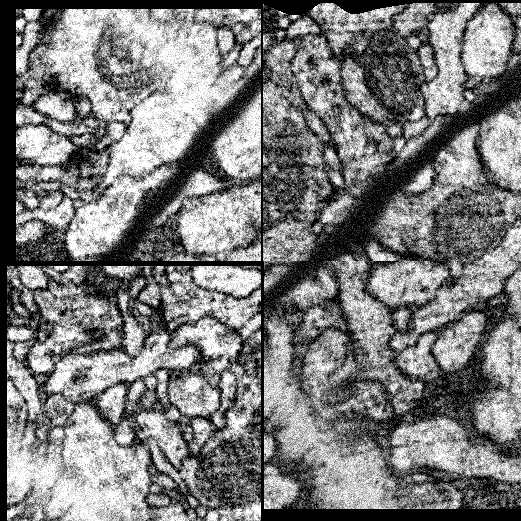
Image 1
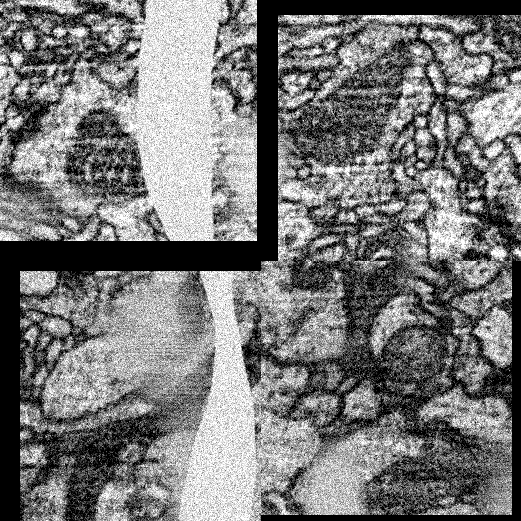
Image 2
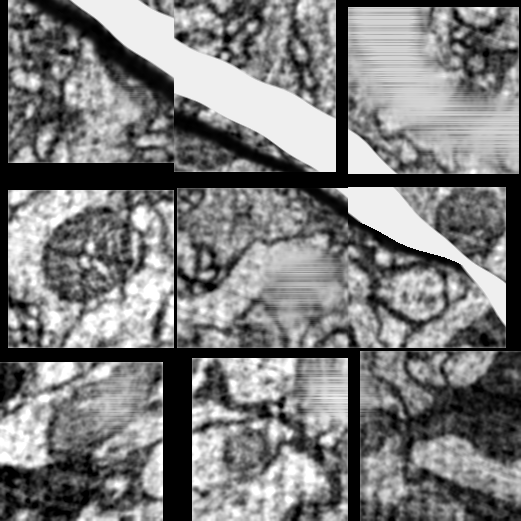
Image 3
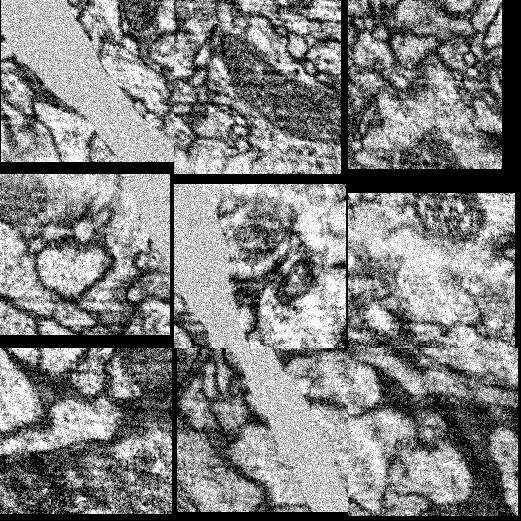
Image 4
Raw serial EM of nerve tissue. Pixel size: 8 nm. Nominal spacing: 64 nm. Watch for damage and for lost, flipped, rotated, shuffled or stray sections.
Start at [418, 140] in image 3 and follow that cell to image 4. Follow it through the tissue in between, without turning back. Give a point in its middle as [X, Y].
[69, 129]

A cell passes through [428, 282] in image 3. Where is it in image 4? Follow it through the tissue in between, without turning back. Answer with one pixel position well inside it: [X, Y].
[62, 266]

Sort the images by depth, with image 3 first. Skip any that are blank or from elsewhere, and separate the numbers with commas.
3, 1, 4, 2

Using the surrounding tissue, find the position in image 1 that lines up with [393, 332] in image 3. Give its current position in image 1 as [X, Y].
[401, 314]

